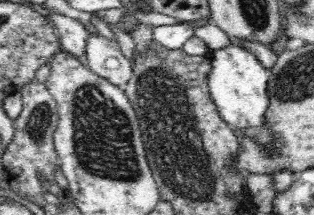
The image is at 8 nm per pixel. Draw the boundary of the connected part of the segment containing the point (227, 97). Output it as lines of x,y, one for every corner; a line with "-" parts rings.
233,44
210,50
208,57
210,68
206,75
207,89
221,118
233,127
235,132
247,130
261,146
264,146
265,142
271,144
272,135
264,129
264,111
269,103
266,87
270,72
263,66
263,62
251,50

